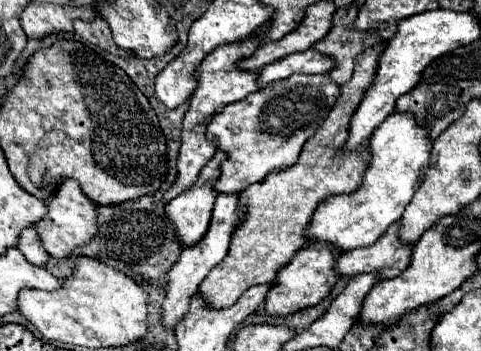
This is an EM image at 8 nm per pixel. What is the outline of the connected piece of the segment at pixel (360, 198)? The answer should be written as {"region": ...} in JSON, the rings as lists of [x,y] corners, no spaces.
{"region":[[[407,112],[389,114],[387,120],[371,136],[371,146],[369,146],[371,166],[365,172],[363,184],[353,194],[331,196],[323,204],[319,204],[319,208],[313,214],[313,222],[309,224],[311,240],[331,242],[333,246],[337,246],[337,248],[341,248],[345,252],[353,250],[353,248],[359,248],[359,246],[375,244],[377,238],[381,238],[385,234],[385,230],[403,216],[405,206],[411,202],[415,190],[425,180],[425,172],[429,168],[429,158],[431,158],[431,146],[433,146],[433,140],[429,138],[425,128],[417,126],[413,114],[407,114]]]}

